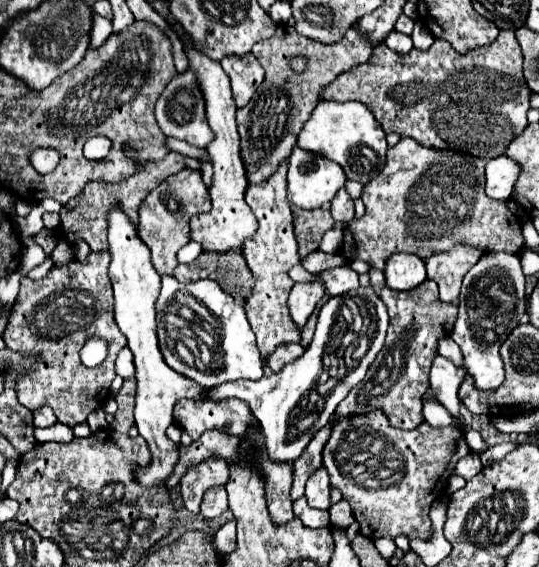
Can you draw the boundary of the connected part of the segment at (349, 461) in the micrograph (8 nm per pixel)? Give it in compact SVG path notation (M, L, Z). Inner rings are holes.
M382 411L370 413L368 417L344 417L332 429L332 435L324 447L324 467L330 475L330 485L338 487L342 495L350 501L356 521L360 523L360 533L368 539L390 537L396 539L398 535L406 535L408 539L424 539L430 541L432 537L432 523L430 523L430 505L446 493L446 479L458 459L470 453L464 433L450 425L446 429L432 429L430 425L422 423L418 429L404 431L394 429L386 421Z

